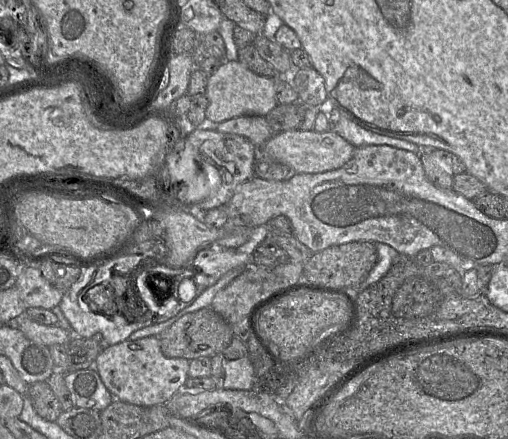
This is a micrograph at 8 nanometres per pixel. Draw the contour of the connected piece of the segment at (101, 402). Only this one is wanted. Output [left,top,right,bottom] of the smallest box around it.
[64,369,113,412]

